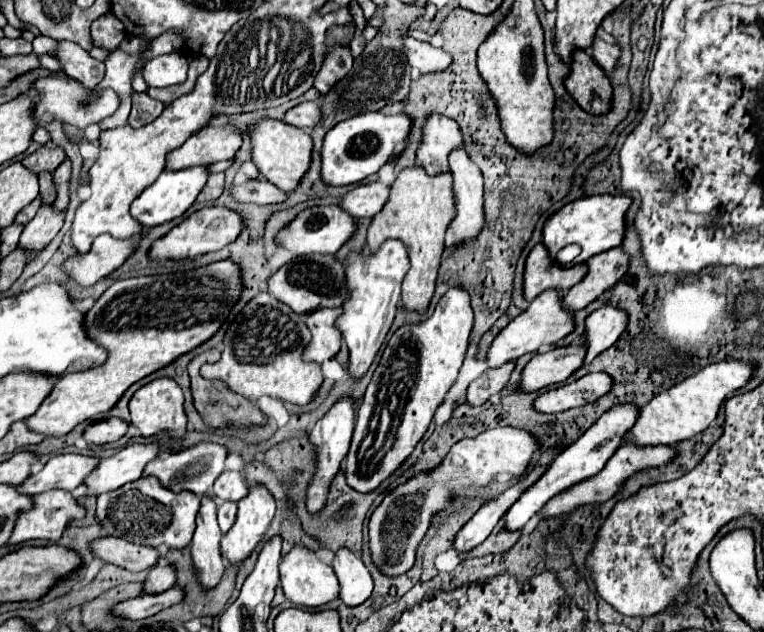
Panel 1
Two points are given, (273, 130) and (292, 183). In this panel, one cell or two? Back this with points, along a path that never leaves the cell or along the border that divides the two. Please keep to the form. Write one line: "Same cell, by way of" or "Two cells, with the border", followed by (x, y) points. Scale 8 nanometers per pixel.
Same cell, by way of (282, 159)

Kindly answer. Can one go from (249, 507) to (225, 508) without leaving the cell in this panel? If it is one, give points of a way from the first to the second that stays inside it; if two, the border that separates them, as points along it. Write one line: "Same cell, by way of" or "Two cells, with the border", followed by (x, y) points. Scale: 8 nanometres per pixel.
Two cells, with the border (224, 534), (227, 533), (227, 531), (230, 531), (231, 527), (233, 527), (233, 525), (235, 524), (238, 513), (238, 503)

